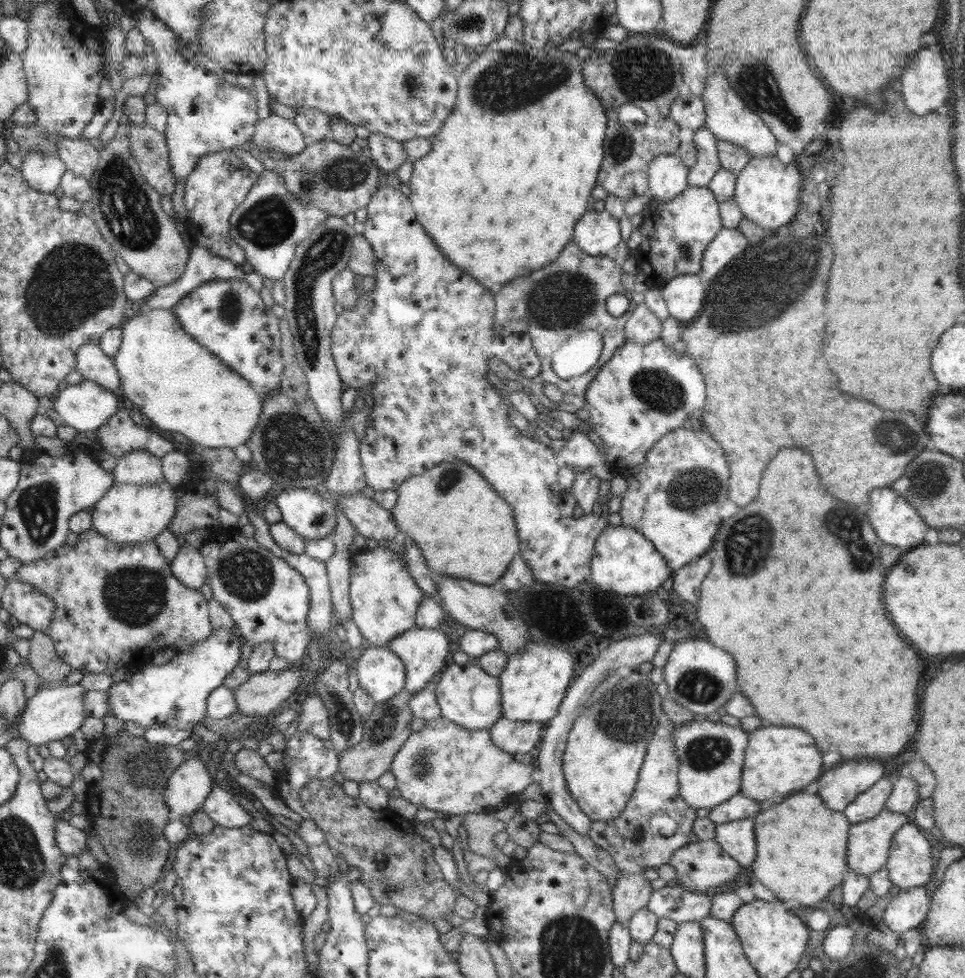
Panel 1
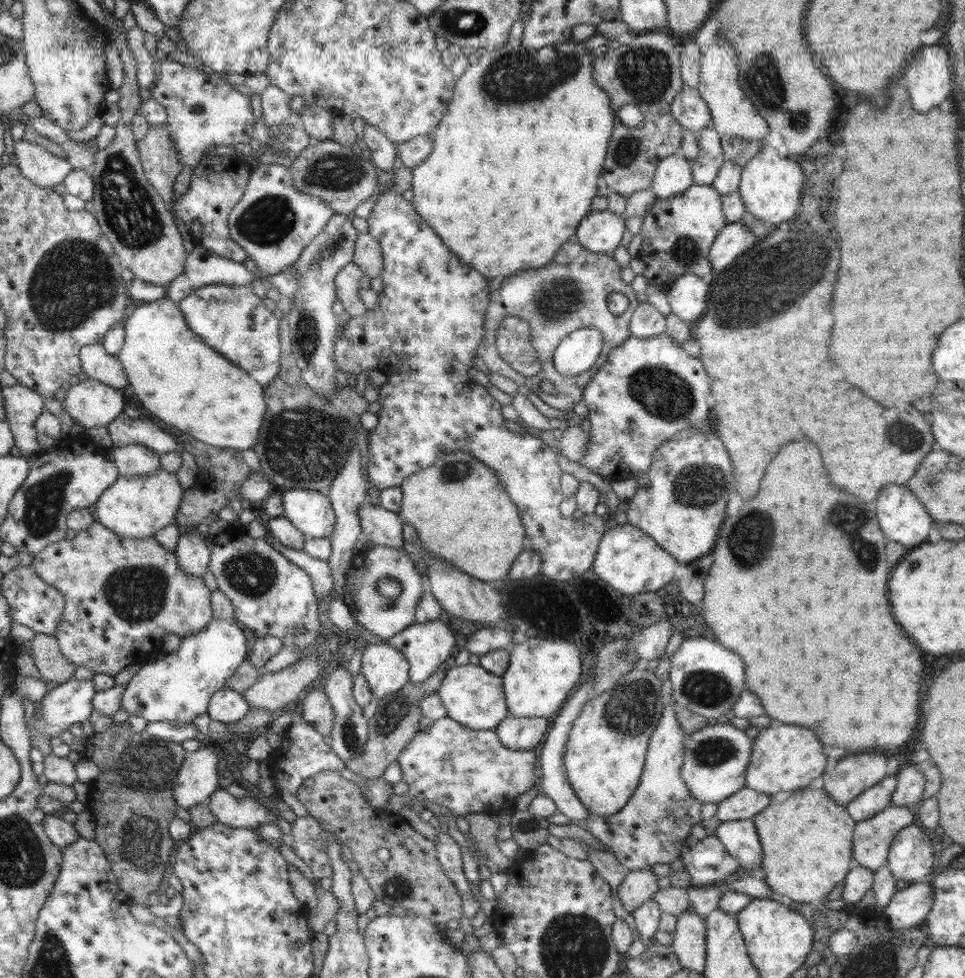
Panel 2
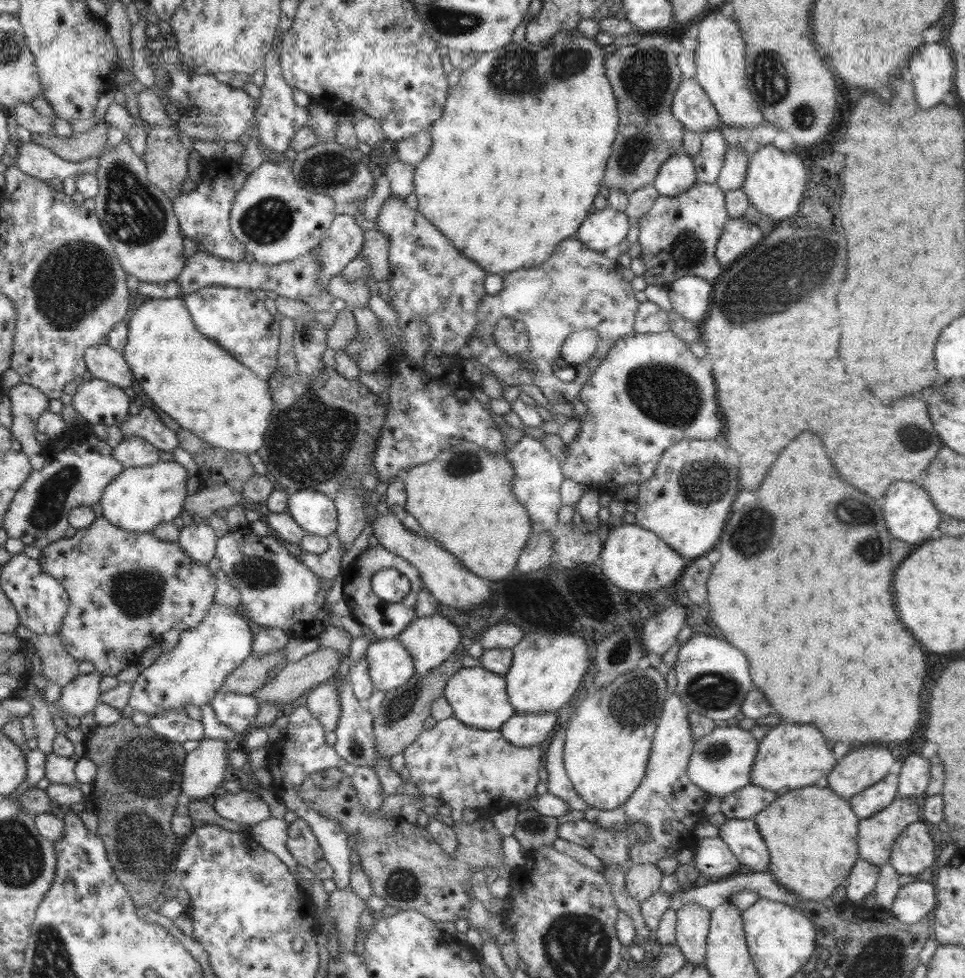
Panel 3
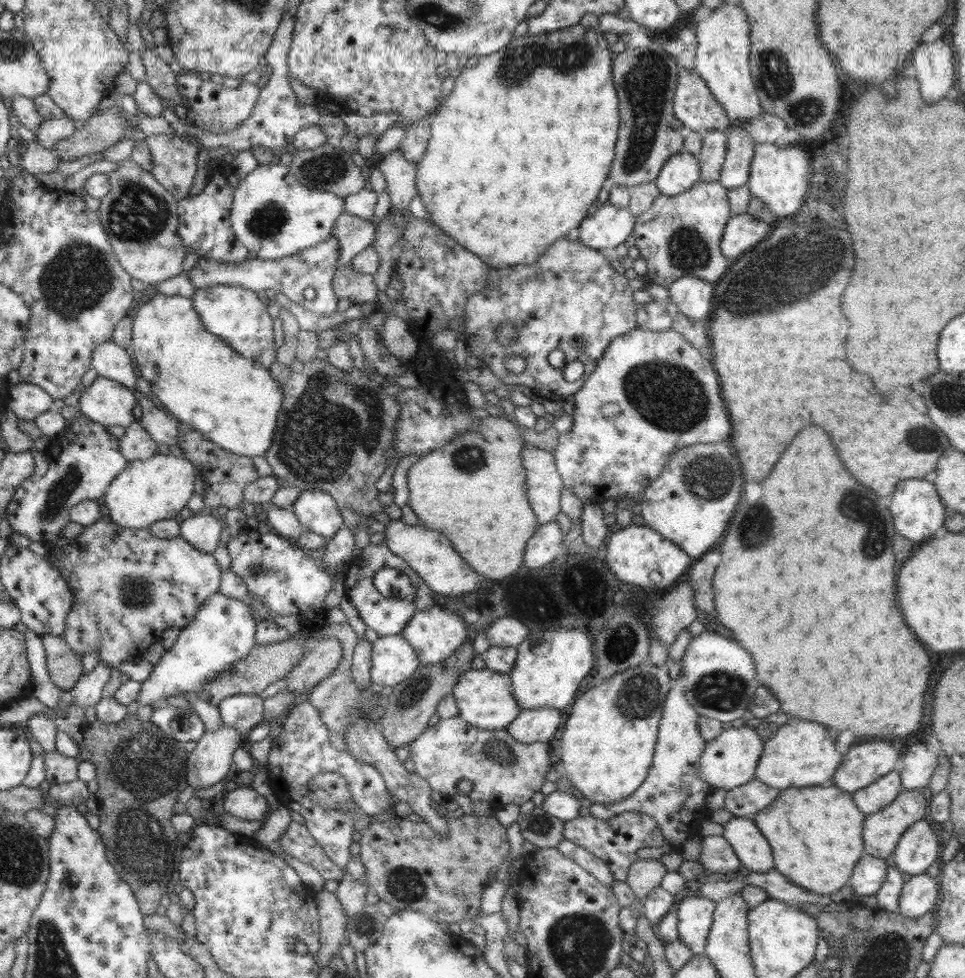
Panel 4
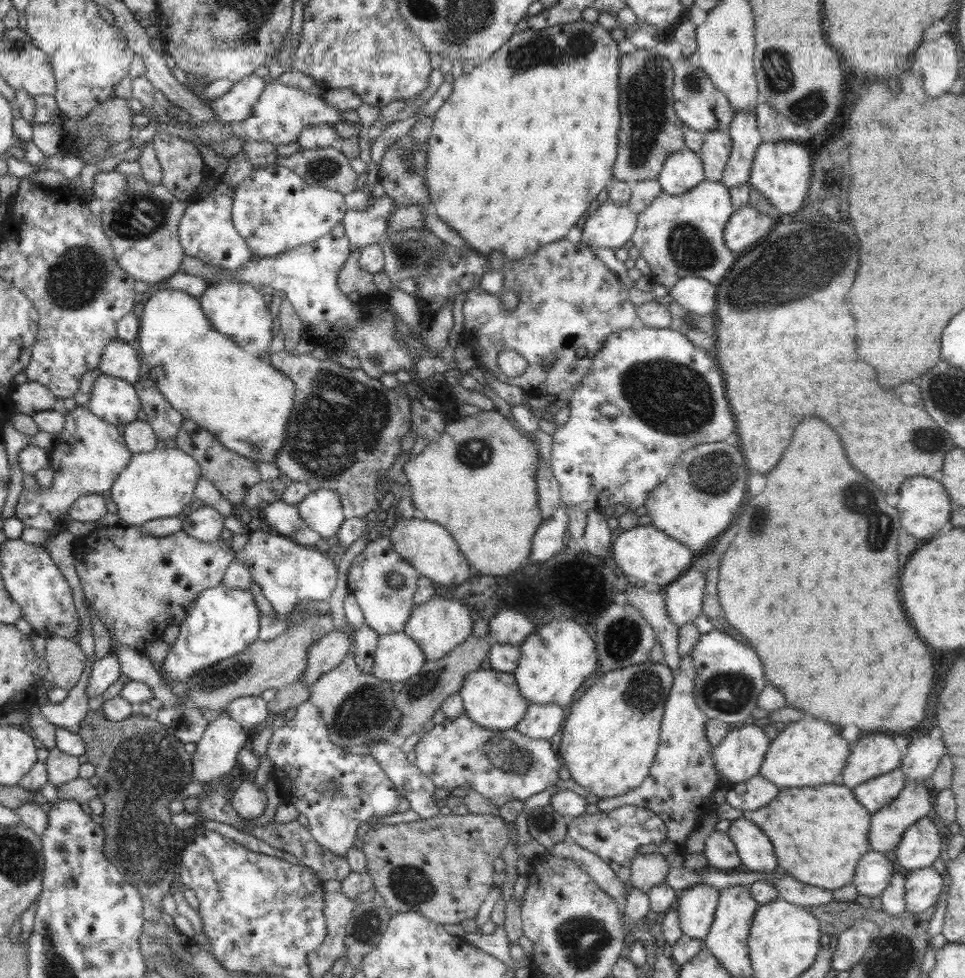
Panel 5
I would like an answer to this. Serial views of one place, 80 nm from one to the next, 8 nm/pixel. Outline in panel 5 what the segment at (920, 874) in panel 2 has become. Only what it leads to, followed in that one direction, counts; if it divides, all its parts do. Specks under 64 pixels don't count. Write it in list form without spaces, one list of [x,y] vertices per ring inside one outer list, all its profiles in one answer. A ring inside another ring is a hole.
[[[926,816],[904,831],[892,857],[906,870],[928,868],[938,857],[944,857],[945,844],[934,822]]]

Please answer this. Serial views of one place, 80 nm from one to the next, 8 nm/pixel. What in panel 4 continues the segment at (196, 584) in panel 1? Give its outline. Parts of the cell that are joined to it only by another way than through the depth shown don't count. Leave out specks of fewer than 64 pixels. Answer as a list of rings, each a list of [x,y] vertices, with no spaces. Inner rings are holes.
[[[214,511],[183,520],[179,524],[179,534],[200,552],[213,553],[220,542],[223,526],[222,519]]]

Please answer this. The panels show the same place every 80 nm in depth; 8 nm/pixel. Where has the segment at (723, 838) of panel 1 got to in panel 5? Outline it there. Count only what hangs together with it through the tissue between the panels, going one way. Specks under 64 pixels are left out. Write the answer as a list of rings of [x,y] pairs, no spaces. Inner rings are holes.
[[[741,817],[731,821],[726,833],[737,848],[741,863],[749,871],[771,873],[775,868],[779,868],[774,847],[768,835],[764,834],[764,831],[751,820]]]

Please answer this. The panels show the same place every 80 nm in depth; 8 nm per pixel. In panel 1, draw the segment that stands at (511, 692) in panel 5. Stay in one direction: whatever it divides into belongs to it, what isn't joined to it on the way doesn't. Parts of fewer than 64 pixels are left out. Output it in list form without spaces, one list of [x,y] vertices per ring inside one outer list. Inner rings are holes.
[[[452,664],[442,672],[440,682],[434,688],[441,710],[441,716],[457,726],[467,730],[483,730],[492,728],[493,724],[502,717],[501,692],[498,677],[486,674],[478,666]]]

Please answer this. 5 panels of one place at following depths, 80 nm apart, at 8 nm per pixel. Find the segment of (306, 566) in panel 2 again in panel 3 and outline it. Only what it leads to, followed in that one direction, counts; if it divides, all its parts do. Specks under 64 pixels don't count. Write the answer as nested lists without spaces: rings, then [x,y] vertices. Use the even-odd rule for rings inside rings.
[[[335,534],[328,537],[328,542],[329,549],[324,554],[310,554],[295,549],[295,555],[322,580],[322,585],[330,586],[342,568],[340,562],[346,550],[343,548],[343,542],[340,542]]]

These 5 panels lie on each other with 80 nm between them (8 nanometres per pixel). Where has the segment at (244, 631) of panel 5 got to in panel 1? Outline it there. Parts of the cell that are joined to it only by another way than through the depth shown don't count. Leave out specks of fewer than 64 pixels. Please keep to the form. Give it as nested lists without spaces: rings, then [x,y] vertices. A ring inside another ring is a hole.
[[[212,630],[208,639],[196,643],[188,651],[177,653],[167,664],[142,664],[132,678],[114,683],[107,690],[110,716],[125,723],[134,722],[145,730],[163,725],[170,729],[193,731],[206,717],[208,695],[238,667],[242,644],[242,639],[233,630]]]

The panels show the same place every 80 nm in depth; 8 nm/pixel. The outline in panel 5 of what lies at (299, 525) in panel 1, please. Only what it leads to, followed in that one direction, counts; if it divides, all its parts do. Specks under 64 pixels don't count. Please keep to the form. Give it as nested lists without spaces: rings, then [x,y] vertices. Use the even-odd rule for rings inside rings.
[[[320,488],[315,491],[310,491],[302,502],[296,504],[306,526],[315,530],[321,538],[330,538],[336,536],[340,525],[345,521],[343,506],[339,494],[334,490]]]

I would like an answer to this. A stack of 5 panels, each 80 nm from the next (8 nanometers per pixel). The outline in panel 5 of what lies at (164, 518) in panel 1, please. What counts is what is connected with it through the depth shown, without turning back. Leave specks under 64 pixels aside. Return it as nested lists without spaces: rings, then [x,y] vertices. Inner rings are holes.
[[[178,447],[158,448],[133,454],[128,466],[116,477],[108,491],[112,502],[116,502],[121,524],[142,526],[156,518],[177,517],[195,498],[195,486],[201,477],[200,465],[192,455]]]

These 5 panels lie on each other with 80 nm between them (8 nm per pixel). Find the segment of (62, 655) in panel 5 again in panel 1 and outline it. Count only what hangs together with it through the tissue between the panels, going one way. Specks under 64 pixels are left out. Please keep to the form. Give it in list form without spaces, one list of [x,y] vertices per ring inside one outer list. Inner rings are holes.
[[[34,631],[29,641],[30,654],[27,659],[34,672],[51,685],[64,682],[72,668],[56,655],[52,639],[44,632]]]

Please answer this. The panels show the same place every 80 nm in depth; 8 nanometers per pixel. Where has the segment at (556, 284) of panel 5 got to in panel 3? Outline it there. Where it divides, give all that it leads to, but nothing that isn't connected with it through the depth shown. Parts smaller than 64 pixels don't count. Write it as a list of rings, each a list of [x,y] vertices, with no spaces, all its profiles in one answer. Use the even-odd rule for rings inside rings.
[[[573,238],[563,240],[546,262],[509,272],[503,276],[503,288],[497,294],[483,296],[477,308],[476,332],[470,340],[474,347],[473,354],[508,386],[534,384],[551,404],[572,403],[616,341],[634,334],[635,314],[639,307],[634,293],[630,281],[622,277],[618,264],[607,260],[604,252],[591,250]],[[502,317],[524,323],[530,335],[527,353],[533,360],[531,370],[520,366],[514,357],[508,357],[495,345],[490,332],[492,325]],[[586,329],[598,332],[598,350],[586,364],[582,364],[575,379],[570,382],[558,379],[552,366],[559,363],[560,347],[571,332]]]

